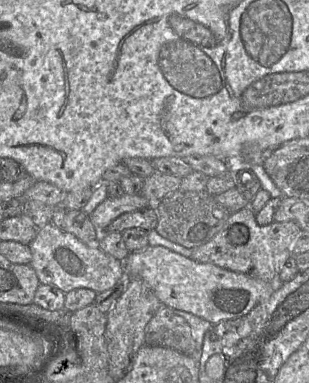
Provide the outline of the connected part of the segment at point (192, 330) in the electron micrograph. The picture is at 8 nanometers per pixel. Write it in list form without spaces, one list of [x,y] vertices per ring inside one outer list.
[[[162,305],[151,318],[145,329],[145,344],[149,346],[168,347],[183,354],[192,356],[200,362],[204,335],[212,328],[212,324],[194,314],[183,311],[183,318],[174,314],[173,309]]]

